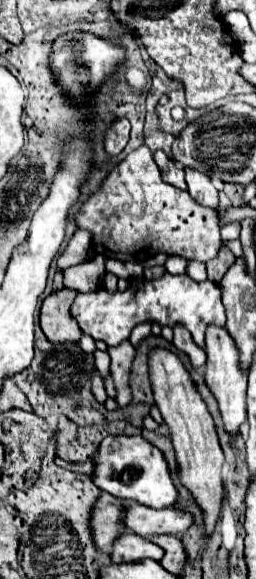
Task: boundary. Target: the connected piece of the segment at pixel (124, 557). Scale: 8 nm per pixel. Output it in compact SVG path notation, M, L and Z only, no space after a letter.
M123 533L113 543L111 561L113 563L131 563L139 559L155 559L159 561L163 557L163 549L149 543L147 539L135 535L135 533Z

